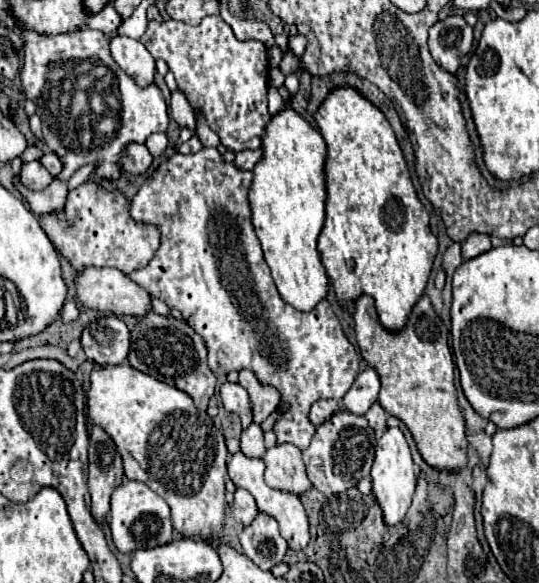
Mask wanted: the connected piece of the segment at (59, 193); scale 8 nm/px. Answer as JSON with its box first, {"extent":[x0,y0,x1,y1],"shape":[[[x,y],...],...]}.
{"extent":[19,179,67,215],"shape":[[[53,179],[53,183],[45,191],[27,191],[23,185],[19,185],[21,193],[27,197],[31,209],[35,215],[51,215],[51,213],[61,213],[65,209],[67,201],[67,183]]]}

